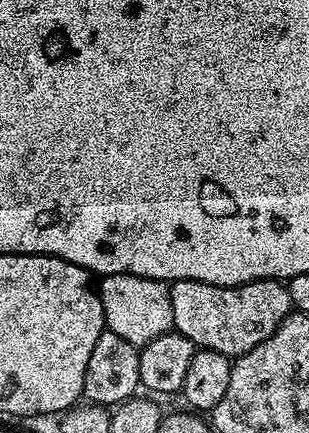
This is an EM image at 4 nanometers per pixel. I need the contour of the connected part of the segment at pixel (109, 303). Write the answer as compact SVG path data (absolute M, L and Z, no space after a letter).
M129 273L100 277L98 292L107 332L126 339L137 347L158 339L158 335L173 332L174 311L170 307L170 288L163 281L146 279Z

